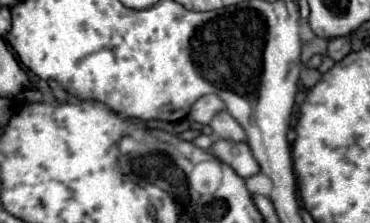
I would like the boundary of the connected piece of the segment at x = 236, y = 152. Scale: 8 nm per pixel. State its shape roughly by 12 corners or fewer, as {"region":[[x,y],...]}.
{"region":[[216,140],[212,154],[238,176],[260,172],[248,144]]}

